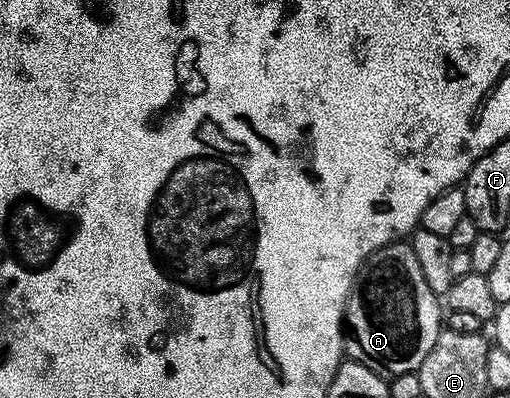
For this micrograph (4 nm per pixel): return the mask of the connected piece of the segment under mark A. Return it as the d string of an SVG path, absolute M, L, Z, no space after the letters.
M408 241L389 242L366 258L358 268L353 290L345 302L343 326L347 331L343 342L344 353L352 361L367 364L371 372L382 376L415 372L423 364L423 360L427 360L427 352L435 348L435 340L443 329L443 306L438 295L427 288L427 280L423 280L423 272L419 268L419 259Z

